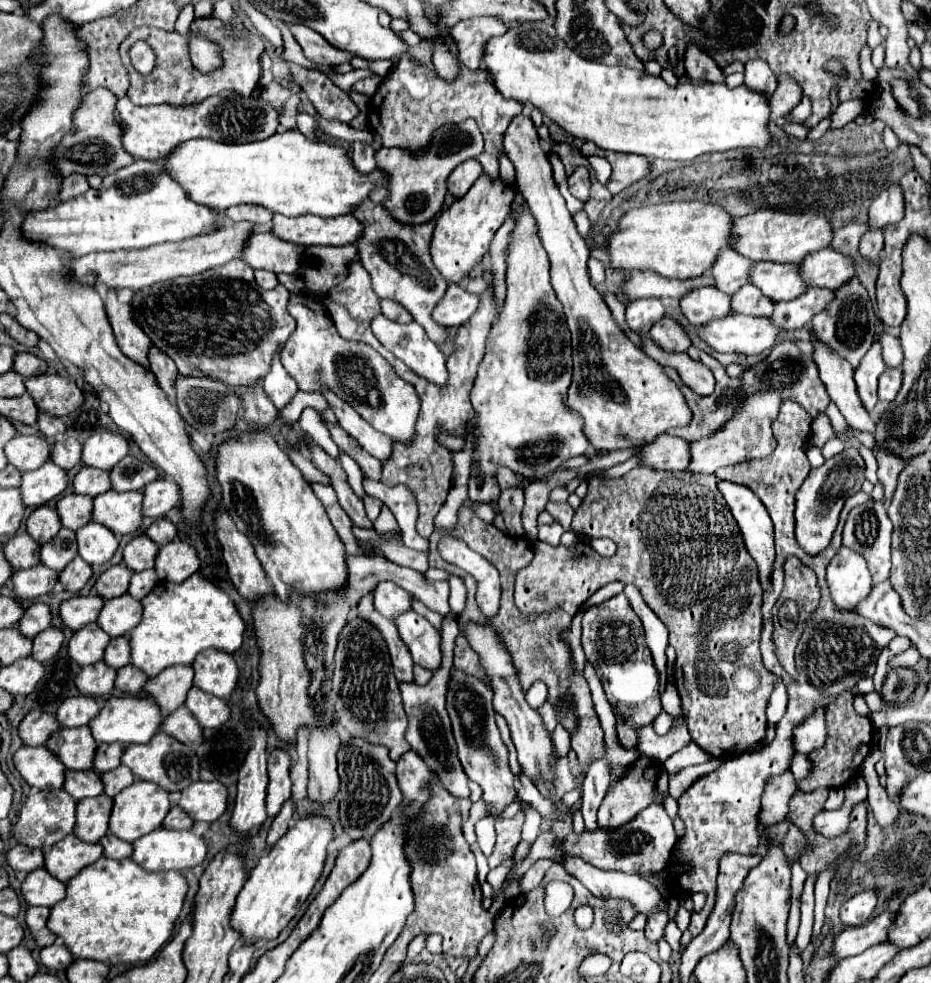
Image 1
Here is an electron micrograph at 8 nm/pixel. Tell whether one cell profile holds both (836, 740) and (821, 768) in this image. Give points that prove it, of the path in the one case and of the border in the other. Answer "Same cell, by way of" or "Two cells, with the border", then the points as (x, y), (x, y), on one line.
Same cell, by way of (830, 752)

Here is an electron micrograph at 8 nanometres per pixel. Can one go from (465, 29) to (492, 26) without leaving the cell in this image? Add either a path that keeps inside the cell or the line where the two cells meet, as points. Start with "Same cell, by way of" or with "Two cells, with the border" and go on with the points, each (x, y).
Same cell, by way of (478, 25)

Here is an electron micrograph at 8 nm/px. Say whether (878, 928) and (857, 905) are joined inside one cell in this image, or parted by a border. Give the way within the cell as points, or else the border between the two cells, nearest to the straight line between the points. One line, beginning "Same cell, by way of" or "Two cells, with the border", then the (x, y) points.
Two cells, with the border (843, 927), (861, 926), (862, 924), (869, 922), (869, 919), (871, 919), (874, 915)

